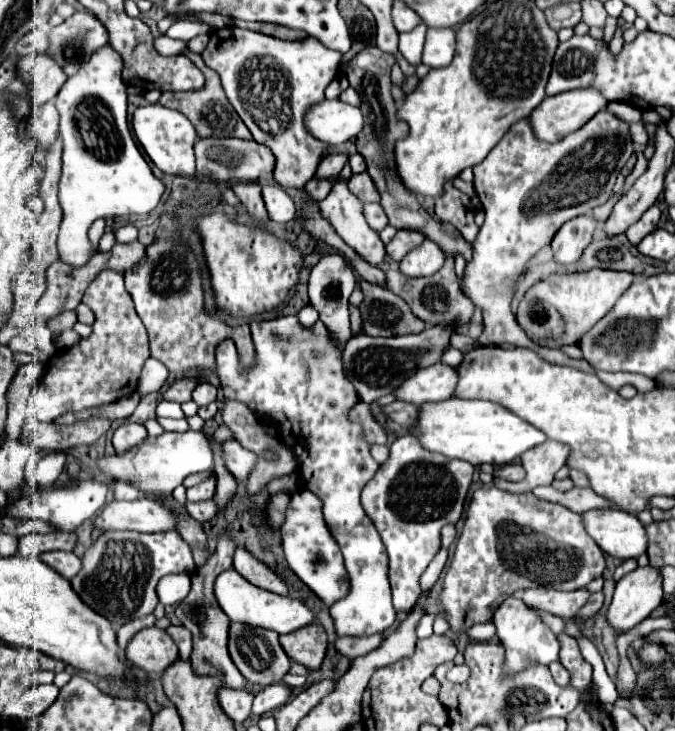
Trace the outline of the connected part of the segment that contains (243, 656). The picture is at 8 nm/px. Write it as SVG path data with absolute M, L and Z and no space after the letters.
M231 623L229 655L231 655L233 663L237 665L237 669L241 671L241 675L249 683L259 685L259 687L279 683L283 679L283 675L289 671L289 665L291 665L291 659L287 657L287 653L279 645L279 635L275 631L267 631L267 629L247 625L247 643L245 643L245 625L243 623Z

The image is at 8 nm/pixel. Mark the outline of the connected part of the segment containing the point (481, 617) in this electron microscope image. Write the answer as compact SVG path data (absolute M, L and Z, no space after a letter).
M493 485L477 489L471 497L463 533L459 537L451 569L445 575L445 585L441 591L441 609L449 613L449 623L453 631L465 631L475 623L487 623L491 619L489 605L501 595L511 595L519 589L545 587L551 585L559 591L583 589L593 579L601 577L605 571L605 555L599 545L583 529L581 517L571 509L535 497L533 493L507 493Z

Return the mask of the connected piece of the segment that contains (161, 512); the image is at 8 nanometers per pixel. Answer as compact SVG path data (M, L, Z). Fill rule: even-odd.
M139 497L135 501L113 501L95 517L99 531L175 531L175 515L167 511L157 499Z

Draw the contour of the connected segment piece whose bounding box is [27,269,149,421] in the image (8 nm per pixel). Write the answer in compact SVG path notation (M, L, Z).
M107 269L101 271L91 285L87 287L85 295L83 295L83 303L95 313L95 323L93 323L93 333L87 339L81 339L77 345L67 347L57 351L57 355L53 355L47 361L47 373L43 375L39 387L35 389L35 393L29 397L27 409L35 413L36 419L39 421L53 421L63 413L69 411L83 411L83 409L91 409L91 407L99 407L105 403L113 403L119 401L123 397L129 397L135 387L137 387L137 379L139 373L143 369L145 359L149 357L149 337L147 331L143 327L143 321L139 319L135 307L133 307L133 299L127 293L125 285L123 285L123 275Z

